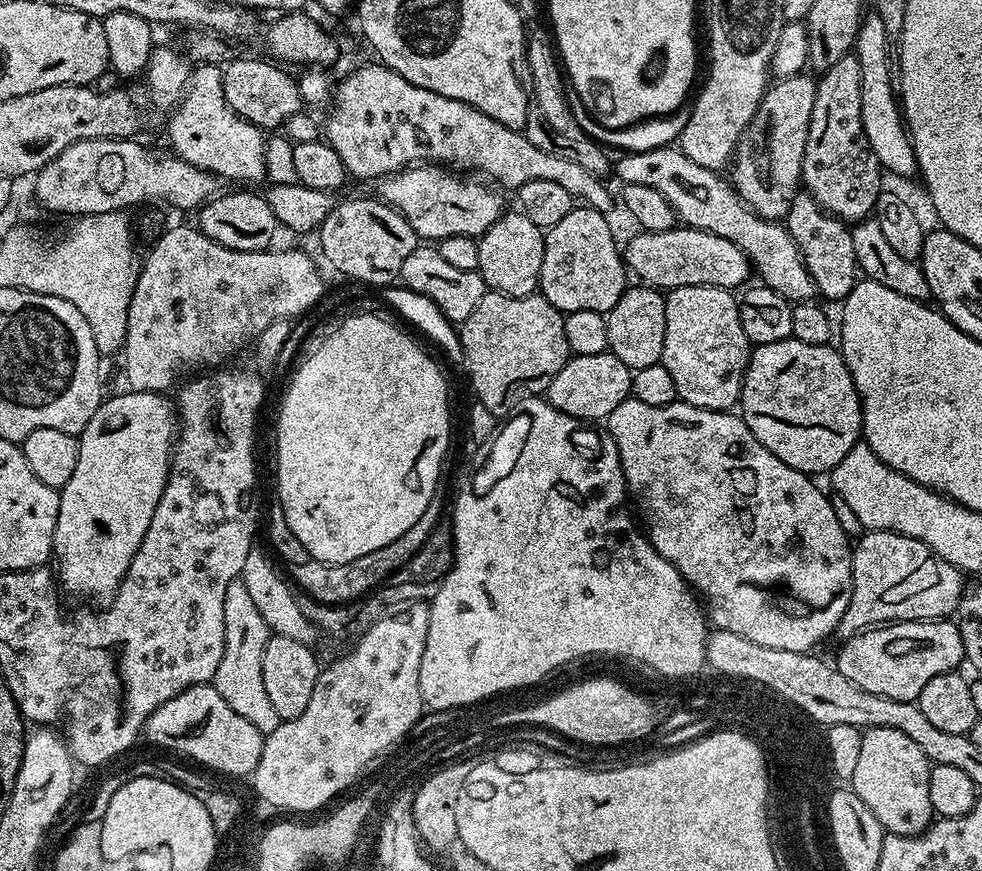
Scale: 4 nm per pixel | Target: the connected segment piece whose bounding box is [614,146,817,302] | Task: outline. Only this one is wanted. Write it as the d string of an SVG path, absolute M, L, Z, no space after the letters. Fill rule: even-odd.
M669 146L658 149L646 150L644 153L624 152L620 156L621 160L614 164L614 176L620 179L621 185L637 184L638 186L652 186L670 202L670 206L676 211L676 219L681 225L697 228L710 234L718 234L718 238L726 238L738 246L747 254L751 267L761 276L763 287L773 288L778 294L782 294L790 302L799 302L802 300L811 300L817 295L814 286L814 278L804 265L804 259L800 256L800 247L790 238L787 227L783 223L775 220L763 220L753 208L745 204L744 199L737 194L736 189L732 187L727 179L724 180L719 171L698 166L698 162L690 162L686 154L681 152L679 147Z

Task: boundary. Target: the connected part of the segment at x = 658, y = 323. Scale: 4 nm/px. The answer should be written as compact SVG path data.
M651 286L629 287L618 298L618 302L606 313L608 322L608 351L630 369L638 369L642 366L654 366L660 363L662 358L662 346L666 342L666 306L664 305L665 293Z

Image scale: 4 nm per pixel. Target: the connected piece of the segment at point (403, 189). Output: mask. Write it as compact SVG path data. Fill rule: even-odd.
M424 162L380 177L375 181L374 192L385 204L398 210L406 222L410 222L421 241L439 242L455 236L479 238L505 211L506 205L500 201L501 193L495 187L479 182L484 183L464 174L457 175L447 167Z

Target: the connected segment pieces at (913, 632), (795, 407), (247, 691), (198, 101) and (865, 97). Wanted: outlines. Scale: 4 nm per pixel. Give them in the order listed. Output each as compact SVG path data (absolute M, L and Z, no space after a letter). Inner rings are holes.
M951 619L938 620L902 620L889 622L879 626L865 628L856 636L849 636L843 641L840 648L840 657L834 660L835 667L854 686L862 686L862 690L870 690L870 694L882 694L882 698L894 698L895 700L919 701L922 694L922 686L930 682L930 678L938 678L943 672L957 671L965 659L962 638L959 627Z
M789 338L782 342L755 345L744 371L738 412L746 426L750 426L754 438L758 438L770 454L805 474L831 473L832 468L846 458L850 446L862 440L864 411L860 395L854 386L854 378L850 378L844 357L832 344L811 344Z
M243 579L235 580L230 590L226 590L226 650L222 654L222 662L218 662L214 685L231 710L242 715L263 734L280 725L278 710L274 710L266 694L266 685L262 683L262 654L269 635L270 630L262 614L258 614L258 606L254 604L250 590Z
M203 64L193 69L192 78L185 96L171 113L168 122L173 153L198 169L211 172L214 176L223 179L238 180L240 182L258 182L267 177L265 170L265 146L267 139L263 129L246 122L234 114L226 102L225 90L222 88L223 69L219 65Z
M875 14L865 15L854 45L855 55L860 57L862 68L862 126L870 142L870 150L878 158L885 173L893 172L896 176L913 176L918 172L916 155L912 149L912 139L905 127L897 89L894 87L894 64L888 61L890 41L882 27L882 18Z

